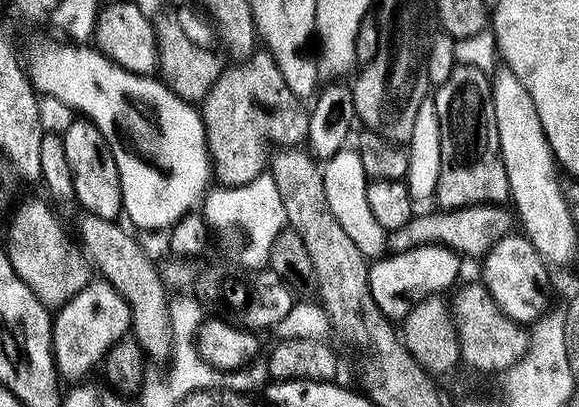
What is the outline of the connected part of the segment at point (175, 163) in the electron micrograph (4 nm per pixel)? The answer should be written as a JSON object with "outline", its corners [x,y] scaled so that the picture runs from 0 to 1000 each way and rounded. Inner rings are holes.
{"outline":[[[69,103],[50,128],[45,179],[55,219],[71,233],[76,229],[98,241],[107,258],[133,270],[133,283],[166,307],[204,403],[218,536],[221,526],[223,541],[242,565],[288,568],[326,523],[330,506],[325,504],[337,486],[345,491],[354,484],[361,464],[359,437],[363,447],[368,435],[347,273],[333,253],[316,251],[299,221],[268,189],[212,172],[202,152],[192,152],[157,111],[109,111]]]}

